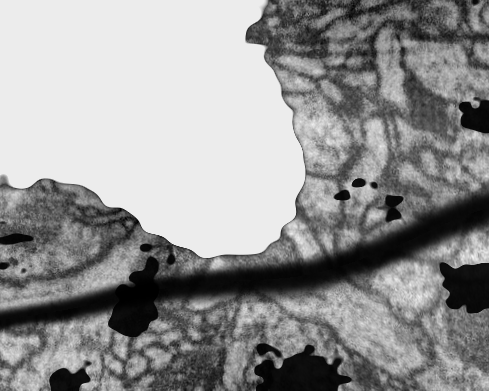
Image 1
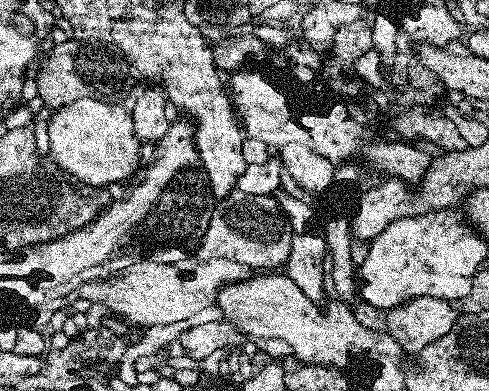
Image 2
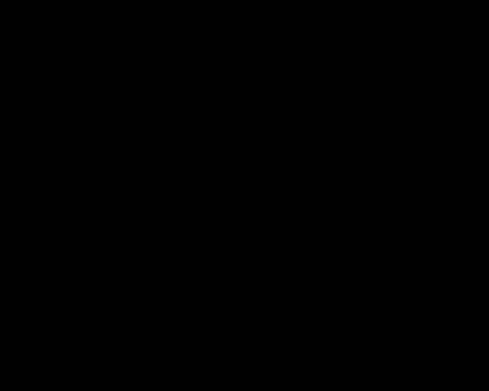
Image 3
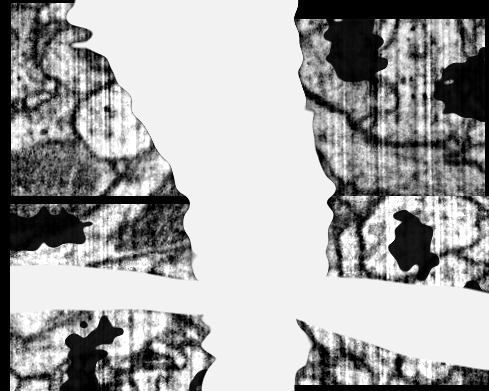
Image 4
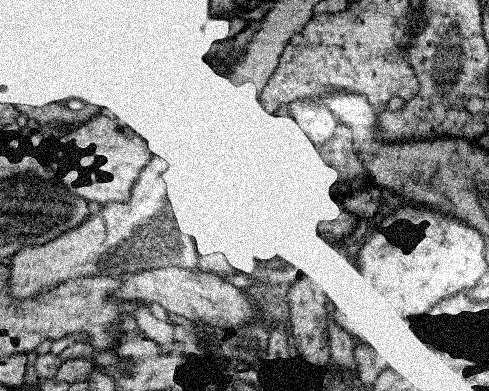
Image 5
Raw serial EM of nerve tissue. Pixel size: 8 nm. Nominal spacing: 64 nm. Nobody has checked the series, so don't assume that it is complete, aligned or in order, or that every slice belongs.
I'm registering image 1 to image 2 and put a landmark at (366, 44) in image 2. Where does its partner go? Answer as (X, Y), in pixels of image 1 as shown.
(370, 61)

